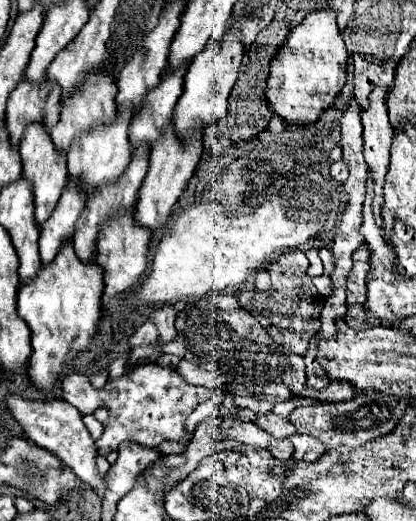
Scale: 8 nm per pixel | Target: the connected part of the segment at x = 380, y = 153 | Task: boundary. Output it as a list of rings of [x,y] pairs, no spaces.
[[[375,87],[371,91],[369,105],[361,109],[361,123],[363,123],[363,155],[369,165],[369,171],[375,179],[375,201],[373,211],[377,225],[383,225],[381,221],[381,205],[383,205],[383,181],[387,173],[389,163],[389,147],[393,141],[393,127],[387,119],[387,95],[391,87]]]

